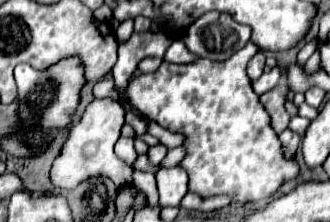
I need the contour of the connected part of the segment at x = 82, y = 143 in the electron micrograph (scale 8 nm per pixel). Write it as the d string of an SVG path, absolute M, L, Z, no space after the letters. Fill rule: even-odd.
M104 98L104 100L94 100L92 104L88 104L80 122L72 128L70 138L66 140L66 144L62 148L62 154L54 160L54 166L52 166L52 172L50 172L52 184L56 188L72 190L80 182L102 174L102 176L110 178L116 184L116 188L130 186L134 170L114 154L114 144L120 138L122 126L124 126L124 106L122 106L122 102L118 102L114 98Z

